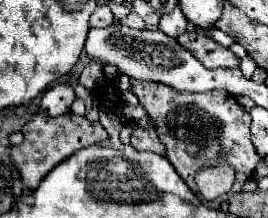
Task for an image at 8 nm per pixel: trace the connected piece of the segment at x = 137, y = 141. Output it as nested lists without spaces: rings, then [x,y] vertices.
[[[134,123],[134,133],[132,133],[132,147],[138,151],[152,151],[158,155],[166,153],[166,147],[160,143],[158,135],[154,129],[140,129],[138,123]]]

